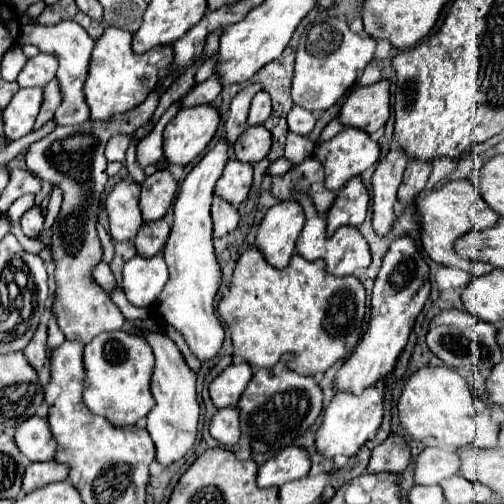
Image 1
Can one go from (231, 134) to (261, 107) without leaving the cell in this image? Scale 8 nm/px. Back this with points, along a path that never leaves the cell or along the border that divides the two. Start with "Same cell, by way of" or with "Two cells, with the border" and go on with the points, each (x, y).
Two cells, with the border (248, 126), (247, 121), (253, 97), (255, 97), (255, 95), (262, 90)

